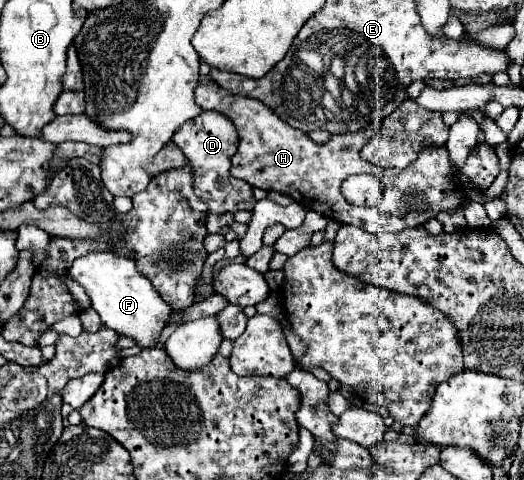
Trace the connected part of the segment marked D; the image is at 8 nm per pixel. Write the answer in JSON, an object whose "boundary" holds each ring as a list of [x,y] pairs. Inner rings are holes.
{"boundary":[[[203,111],[199,117],[179,127],[177,133],[173,135],[173,141],[189,159],[189,165],[193,169],[193,191],[199,199],[207,201],[209,213],[221,215],[221,213],[235,213],[243,209],[253,211],[257,201],[253,197],[251,185],[231,177],[229,173],[231,157],[235,155],[239,145],[239,137],[231,121],[227,121],[223,115],[215,111]]]}

